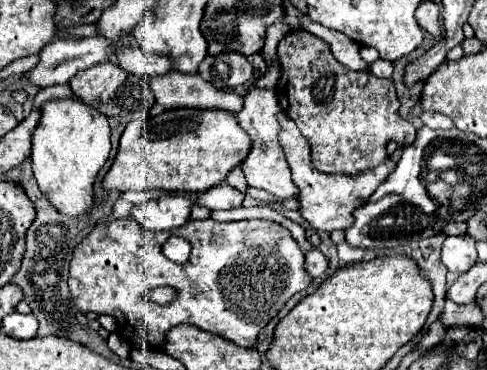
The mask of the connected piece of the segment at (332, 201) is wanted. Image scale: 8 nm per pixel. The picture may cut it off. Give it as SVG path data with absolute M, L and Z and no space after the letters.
M280 112L278 122L282 124L280 144L282 144L284 152L286 152L288 164L292 164L294 184L300 188L300 194L296 198L300 202L302 218L308 220L308 224L312 228L322 230L322 232L346 230L348 226L352 226L352 210L356 210L356 206L362 206L374 194L376 186L380 186L380 182L384 182L384 178L388 178L388 174L392 174L396 164L390 158L386 158L376 168L360 172L356 176L350 176L350 174L322 174L312 166L308 140L300 134L300 130L292 122L292 118L288 118L284 112Z

